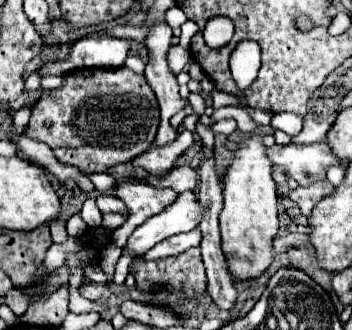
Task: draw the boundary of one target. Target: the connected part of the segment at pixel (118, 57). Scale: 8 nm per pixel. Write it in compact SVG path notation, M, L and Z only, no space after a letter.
M92 35L76 41L70 47L70 53L66 59L46 63L38 73L40 77L48 75L66 75L76 69L84 67L122 67L130 45L124 39L116 39L110 35Z

